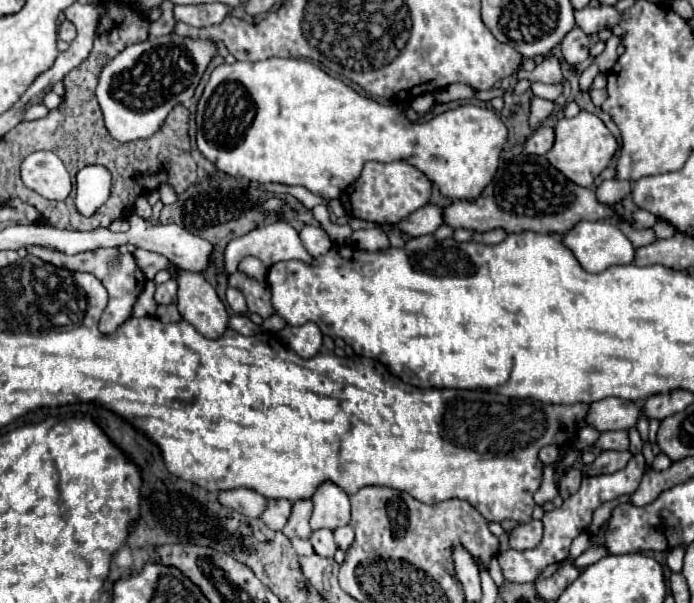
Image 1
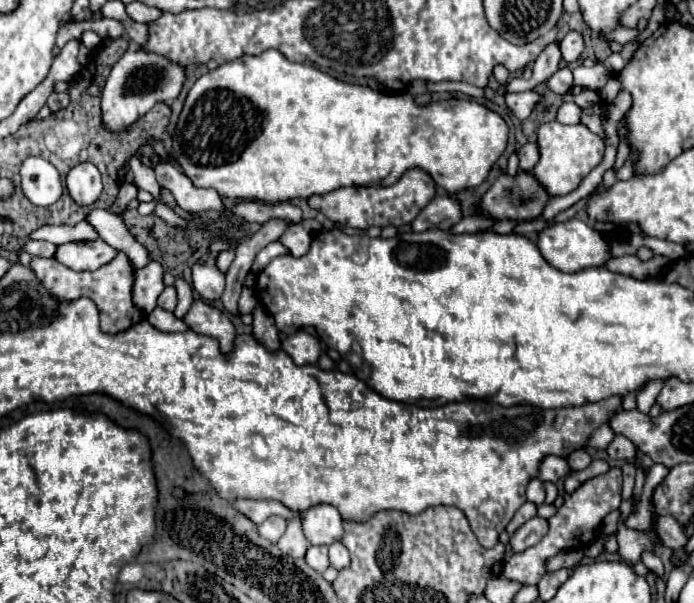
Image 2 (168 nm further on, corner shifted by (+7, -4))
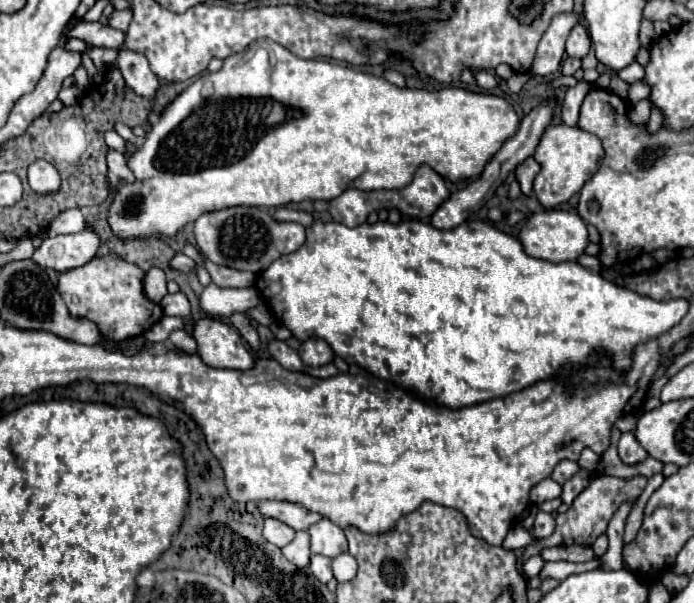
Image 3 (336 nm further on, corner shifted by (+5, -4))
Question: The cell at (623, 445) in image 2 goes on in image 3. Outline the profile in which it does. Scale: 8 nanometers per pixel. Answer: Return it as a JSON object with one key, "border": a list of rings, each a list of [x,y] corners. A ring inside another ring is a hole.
{"border":[[[623,432],[621,434],[621,438],[619,438],[619,458],[625,464],[637,464],[637,462],[643,462],[647,458],[647,452],[637,442],[633,432]]]}

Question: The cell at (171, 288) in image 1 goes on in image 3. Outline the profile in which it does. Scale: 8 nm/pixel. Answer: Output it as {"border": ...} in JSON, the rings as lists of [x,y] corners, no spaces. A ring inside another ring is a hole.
{"border":[[[183,292],[167,294],[161,300],[161,308],[165,310],[167,316],[183,316],[183,318],[189,316],[189,300],[187,300],[187,296]]]}

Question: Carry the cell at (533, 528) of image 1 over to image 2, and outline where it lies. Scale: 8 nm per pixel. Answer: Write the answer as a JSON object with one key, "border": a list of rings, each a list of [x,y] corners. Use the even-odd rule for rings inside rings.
{"border":[[[535,516],[535,518],[527,520],[527,522],[511,536],[511,548],[513,548],[513,552],[523,552],[525,548],[535,546],[535,544],[547,534],[547,530],[549,530],[549,524],[547,524],[545,518]]]}

